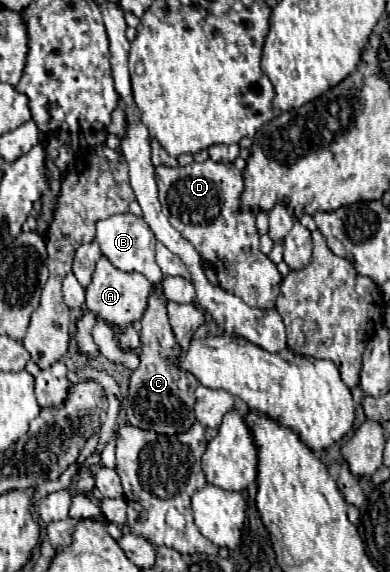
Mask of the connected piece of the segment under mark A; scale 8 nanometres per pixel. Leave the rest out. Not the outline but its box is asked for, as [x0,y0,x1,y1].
[86,256,152,324]

